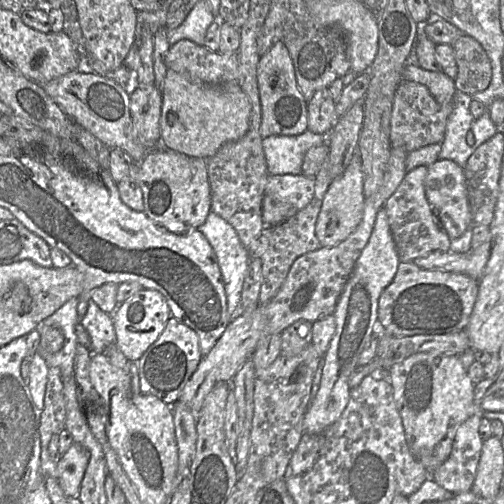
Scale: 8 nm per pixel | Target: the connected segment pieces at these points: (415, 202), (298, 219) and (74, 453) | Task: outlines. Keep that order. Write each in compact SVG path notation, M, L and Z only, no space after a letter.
M425 166L407 172L395 192L384 204L400 262L413 262L433 252L450 251L450 238L425 195L424 181L427 172Z
M327 157L327 160L315 176L314 196L309 204L281 224L265 226L262 232L247 248L250 258L259 258L262 262L262 282L258 300L259 304L263 305L268 303L277 294L292 264L298 257L321 248L321 244L315 234L315 227L324 195L331 182Z
M73 442L67 452L57 458L57 481L67 496L78 497L80 485L89 461L89 452L82 445Z

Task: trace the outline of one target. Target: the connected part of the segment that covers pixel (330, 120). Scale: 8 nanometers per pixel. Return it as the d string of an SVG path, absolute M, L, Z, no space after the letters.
M327 88L315 92L307 103L307 130L328 136L339 120L335 110L335 102Z

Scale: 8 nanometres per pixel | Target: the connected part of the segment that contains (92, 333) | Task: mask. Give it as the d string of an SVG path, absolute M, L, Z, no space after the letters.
M91 299L88 301L87 311L80 319L80 322L89 333L91 352L106 352L110 347L116 346L112 315L101 310Z

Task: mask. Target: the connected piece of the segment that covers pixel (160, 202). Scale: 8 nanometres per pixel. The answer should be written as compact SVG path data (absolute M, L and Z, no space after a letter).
M160 147L151 150L137 163L144 212L150 219L167 230L180 234L197 229L206 221L211 212L207 159Z

